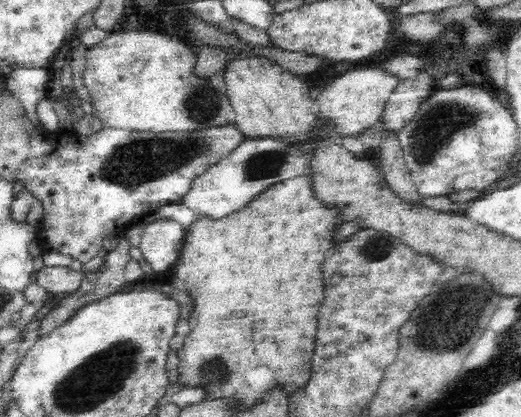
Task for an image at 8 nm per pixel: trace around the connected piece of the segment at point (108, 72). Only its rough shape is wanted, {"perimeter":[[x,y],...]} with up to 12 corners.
{"perimeter":[[110,30],[83,80],[104,127],[235,120],[180,34]]}

